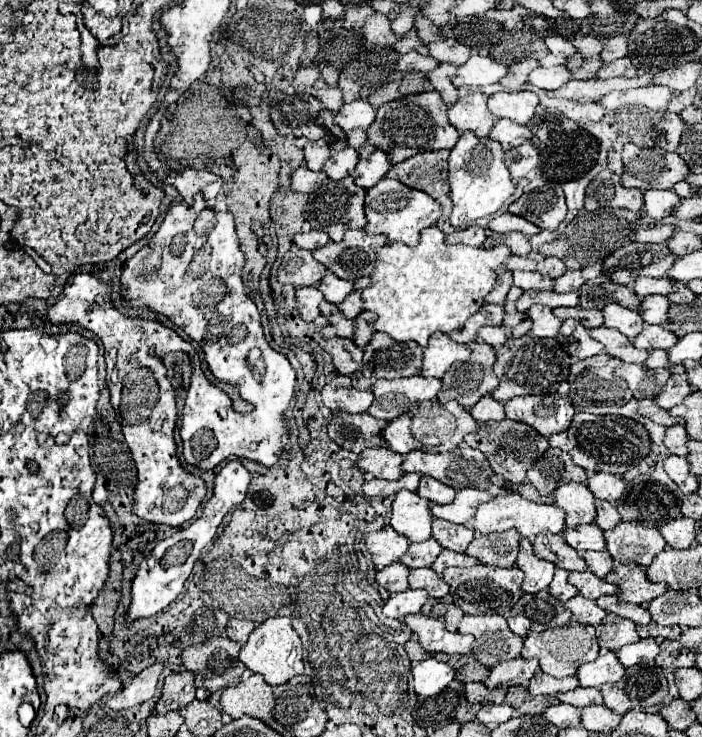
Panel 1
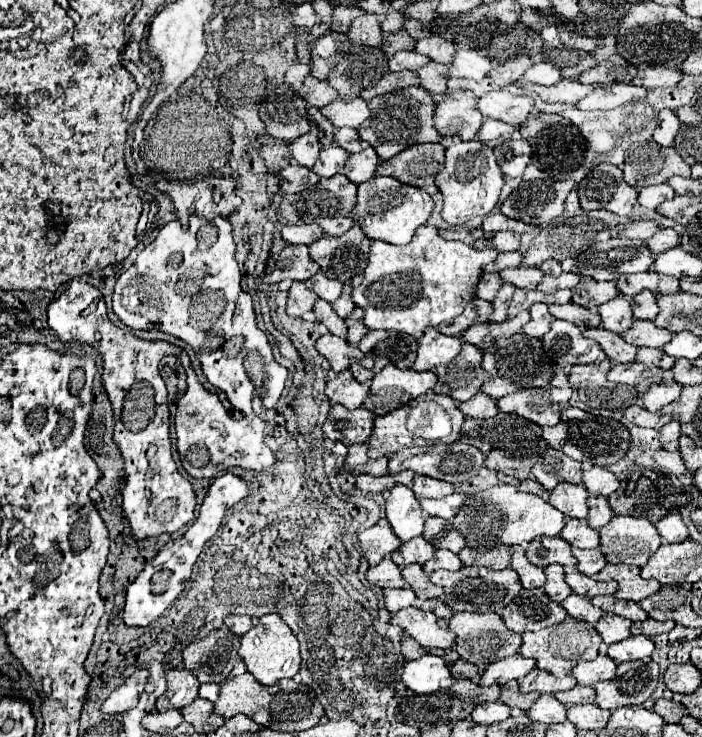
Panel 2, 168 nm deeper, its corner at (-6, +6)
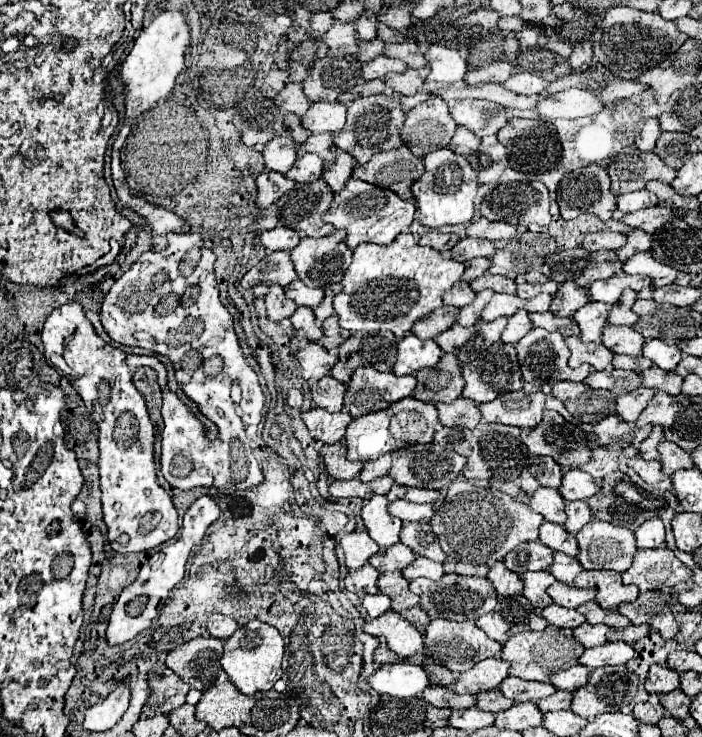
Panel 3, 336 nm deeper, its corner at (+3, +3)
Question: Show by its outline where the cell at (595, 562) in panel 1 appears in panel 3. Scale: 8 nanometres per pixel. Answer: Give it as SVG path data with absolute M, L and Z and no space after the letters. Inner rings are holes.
M554 552L554 562L552 566L548 568L548 572L552 576L556 576L558 582L564 582L564 584L572 584L572 580L582 572L582 566L576 558L572 556L566 556L562 552Z

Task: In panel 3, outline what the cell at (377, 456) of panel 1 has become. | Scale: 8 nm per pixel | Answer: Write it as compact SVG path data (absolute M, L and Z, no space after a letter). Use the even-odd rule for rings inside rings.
M340 442L330 444L330 446L324 444L318 454L320 454L320 458L326 466L328 476L332 476L336 480L352 480L362 470L362 462L346 460L346 446L340 444Z

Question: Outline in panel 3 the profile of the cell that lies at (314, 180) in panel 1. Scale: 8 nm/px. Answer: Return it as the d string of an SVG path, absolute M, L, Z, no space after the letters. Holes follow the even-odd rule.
M266 170L262 174L256 176L256 186L258 186L258 196L256 196L256 206L258 208L268 208L270 204L274 204L284 192L292 190L296 186L296 182L288 180L284 174Z

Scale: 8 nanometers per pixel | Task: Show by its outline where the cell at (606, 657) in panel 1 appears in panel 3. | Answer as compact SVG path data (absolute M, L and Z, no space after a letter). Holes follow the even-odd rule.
M570 666L568 670L562 670L562 672L556 672L554 676L550 676L550 684L554 684L558 690L568 690L568 692L574 692L576 688L580 688L582 684L588 682L588 674L590 670L586 666Z

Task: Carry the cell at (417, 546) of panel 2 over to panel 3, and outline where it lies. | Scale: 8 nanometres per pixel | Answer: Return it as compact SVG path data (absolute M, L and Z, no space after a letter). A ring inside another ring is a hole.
M394 544L390 548L376 552L368 562L378 570L378 572L396 572L396 570L402 570L406 568L412 560L416 558L414 552L410 552L410 548L406 548L404 544Z

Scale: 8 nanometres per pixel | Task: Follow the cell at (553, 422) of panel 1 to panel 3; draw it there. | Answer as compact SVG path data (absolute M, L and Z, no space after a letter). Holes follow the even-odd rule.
M524 390L502 394L494 398L492 402L480 404L482 420L486 422L498 422L518 428L534 428L542 420L546 396L542 392L526 394Z

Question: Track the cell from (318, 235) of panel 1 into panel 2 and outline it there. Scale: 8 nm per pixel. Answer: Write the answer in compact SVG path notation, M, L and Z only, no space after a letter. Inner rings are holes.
M311 223L311 225L283 227L281 235L283 235L283 239L285 239L287 243L293 243L293 245L299 245L299 243L311 245L311 243L315 243L317 239L321 239L325 233L323 233L323 229L319 229L319 225Z

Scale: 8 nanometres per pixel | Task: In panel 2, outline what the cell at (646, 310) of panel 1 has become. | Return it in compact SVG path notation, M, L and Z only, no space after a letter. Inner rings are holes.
M641 291L639 295L635 295L631 301L631 307L633 307L635 319L651 319L653 321L659 313L655 293L651 293L651 291Z

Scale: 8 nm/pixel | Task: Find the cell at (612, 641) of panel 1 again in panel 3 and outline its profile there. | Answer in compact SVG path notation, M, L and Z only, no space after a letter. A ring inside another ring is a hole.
M584 622L582 626L578 626L578 628L574 630L574 638L576 638L584 648L594 648L594 646L606 644L606 632L608 632L608 626L606 626L606 624L592 626L592 624Z

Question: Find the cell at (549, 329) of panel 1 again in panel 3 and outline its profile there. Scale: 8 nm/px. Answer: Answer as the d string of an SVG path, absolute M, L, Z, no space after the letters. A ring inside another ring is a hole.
M518 310L514 316L508 318L508 326L504 328L500 340L506 342L506 344L516 344L530 330L532 330L532 322L528 318L528 312L526 310Z

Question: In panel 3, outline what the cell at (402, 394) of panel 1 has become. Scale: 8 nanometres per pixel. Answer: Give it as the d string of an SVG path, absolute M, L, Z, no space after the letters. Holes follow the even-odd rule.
M360 366L352 372L348 392L344 396L344 410L356 418L388 408L396 400L410 396L414 386L414 376L396 376L392 372L376 372L374 368Z

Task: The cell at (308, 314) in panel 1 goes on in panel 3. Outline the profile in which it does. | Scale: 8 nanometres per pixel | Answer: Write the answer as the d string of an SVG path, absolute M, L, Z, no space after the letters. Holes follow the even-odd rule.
M270 286L268 294L264 296L264 304L266 304L268 320L272 320L272 322L280 322L284 318L290 318L296 310L296 304L284 296L282 286Z

